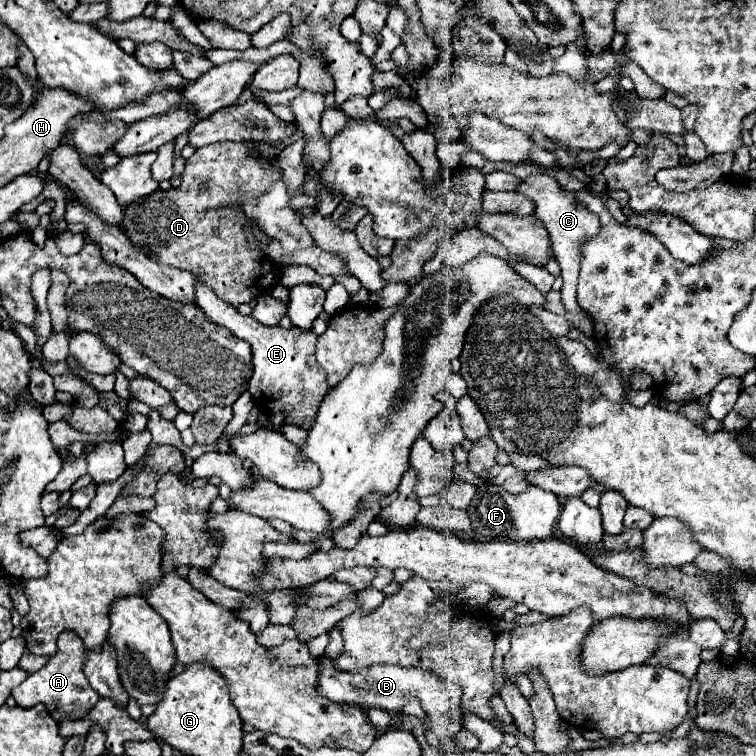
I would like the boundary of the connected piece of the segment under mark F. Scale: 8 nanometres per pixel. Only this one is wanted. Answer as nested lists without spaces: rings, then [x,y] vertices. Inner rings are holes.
[[[479,486],[467,510],[473,526],[473,540],[545,540],[551,536],[557,516],[561,514],[561,500],[543,488],[529,486],[521,494],[509,494],[501,486]]]

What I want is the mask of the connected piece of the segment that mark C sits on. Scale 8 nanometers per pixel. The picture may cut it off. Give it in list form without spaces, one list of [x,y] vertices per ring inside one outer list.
[[[531,174],[523,180],[519,180],[517,184],[517,192],[527,196],[535,210],[533,214],[545,224],[547,232],[549,232],[549,238],[553,242],[553,252],[555,252],[555,260],[559,262],[561,266],[561,278],[563,278],[563,290],[561,290],[561,300],[567,308],[567,312],[583,312],[581,306],[575,302],[575,280],[577,280],[577,270],[579,270],[579,260],[581,260],[581,254],[579,254],[579,246],[581,242],[593,238],[599,234],[599,218],[589,212],[579,200],[575,200],[575,196],[567,190],[561,188],[561,184],[553,178],[553,176],[547,176],[547,174]]]

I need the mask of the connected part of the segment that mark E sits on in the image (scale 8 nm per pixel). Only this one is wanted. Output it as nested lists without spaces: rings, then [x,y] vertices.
[[[197,280],[197,304],[207,314],[207,318],[215,324],[231,330],[233,336],[245,340],[253,348],[253,376],[249,380],[249,392],[257,402],[257,408],[263,414],[285,412],[283,424],[295,424],[305,430],[313,426],[317,408],[325,398],[329,384],[325,370],[315,360],[315,334],[313,330],[299,328],[281,328],[281,326],[263,326],[251,316],[241,316],[231,304],[221,302],[211,288],[207,288],[201,280]]]

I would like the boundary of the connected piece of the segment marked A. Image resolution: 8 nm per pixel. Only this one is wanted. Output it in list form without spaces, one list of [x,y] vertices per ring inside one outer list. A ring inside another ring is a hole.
[[[61,632],[57,640],[57,654],[49,658],[49,662],[35,674],[29,674],[23,684],[19,684],[13,690],[13,698],[21,708],[33,708],[37,704],[45,704],[49,714],[61,722],[61,720],[79,720],[87,716],[87,712],[97,704],[101,698],[91,686],[89,680],[83,674],[83,664],[85,664],[85,644],[75,632]]]

